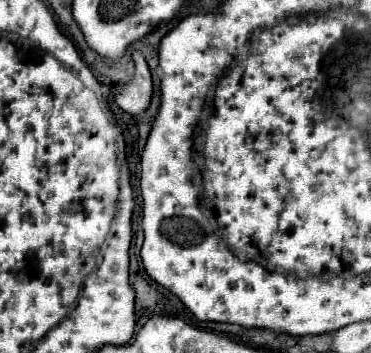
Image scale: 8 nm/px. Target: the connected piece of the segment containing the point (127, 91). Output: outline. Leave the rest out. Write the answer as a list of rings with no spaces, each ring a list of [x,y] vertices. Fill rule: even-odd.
[[[134,52],[132,58],[136,64],[134,78],[130,84],[126,84],[120,90],[120,94],[114,100],[124,112],[136,116],[136,114],[142,114],[150,106],[154,84],[152,84],[152,74],[150,74],[150,68],[148,68],[144,56],[140,52]]]

